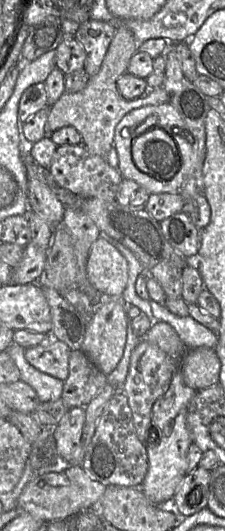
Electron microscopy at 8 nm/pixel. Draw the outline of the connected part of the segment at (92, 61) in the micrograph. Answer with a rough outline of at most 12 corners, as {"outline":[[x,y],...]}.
{"outline":[[94,19],[74,37],[84,47],[84,69],[98,73],[116,29]]}

